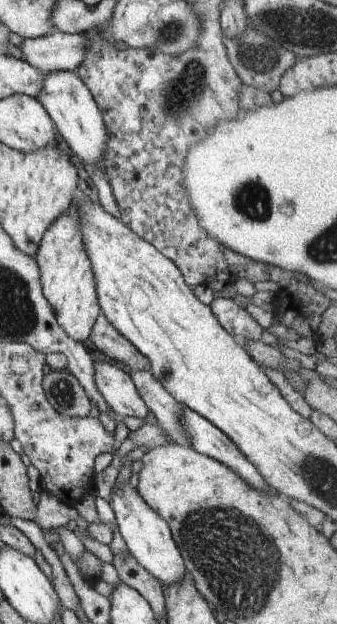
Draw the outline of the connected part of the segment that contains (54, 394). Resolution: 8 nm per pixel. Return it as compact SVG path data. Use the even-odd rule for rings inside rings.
M47 370L43 378L46 400L60 414L69 417L90 417L93 402L76 377L68 370Z

